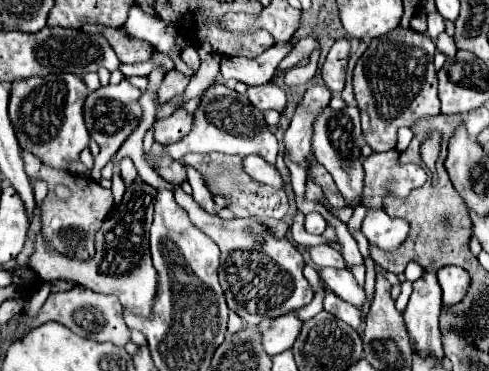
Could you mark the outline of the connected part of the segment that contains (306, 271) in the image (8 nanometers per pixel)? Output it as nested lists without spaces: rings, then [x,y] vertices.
[[[306,264],[303,269],[303,274],[310,283],[314,293],[317,292],[319,288],[323,287],[323,283],[319,278],[318,272],[312,265]]]

